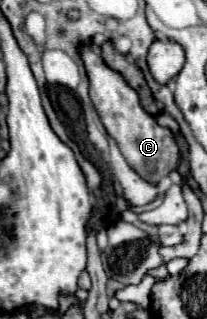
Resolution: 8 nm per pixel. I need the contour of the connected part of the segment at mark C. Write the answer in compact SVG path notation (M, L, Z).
M88 43L88 47L80 47L80 57L88 75L88 91L90 99L108 131L108 135L118 143L122 155L130 163L130 167L150 183L158 183L166 173L176 169L178 163L178 145L170 129L160 127L150 113L146 113L140 105L138 93L124 83L124 77L118 71L112 71L102 57L98 55L98 47Z

